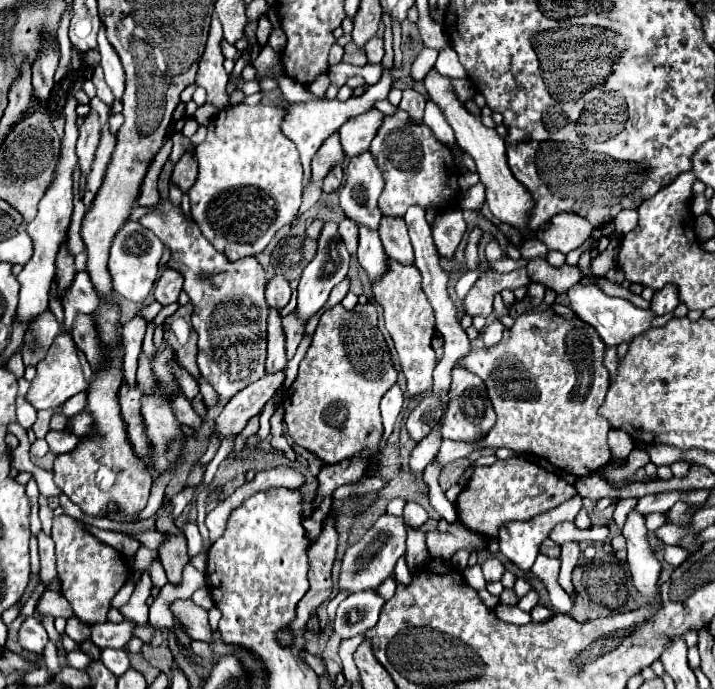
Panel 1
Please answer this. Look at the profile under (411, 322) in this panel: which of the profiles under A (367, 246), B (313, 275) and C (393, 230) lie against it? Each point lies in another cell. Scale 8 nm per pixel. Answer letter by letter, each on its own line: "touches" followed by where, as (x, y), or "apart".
A: touches (384, 274)
B: apart
C: touches (400, 262)

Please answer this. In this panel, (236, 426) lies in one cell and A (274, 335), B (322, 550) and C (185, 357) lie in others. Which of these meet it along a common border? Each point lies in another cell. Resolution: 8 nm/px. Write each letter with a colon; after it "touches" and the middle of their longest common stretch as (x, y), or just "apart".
A: touches (274, 372)
B: apart
C: apart

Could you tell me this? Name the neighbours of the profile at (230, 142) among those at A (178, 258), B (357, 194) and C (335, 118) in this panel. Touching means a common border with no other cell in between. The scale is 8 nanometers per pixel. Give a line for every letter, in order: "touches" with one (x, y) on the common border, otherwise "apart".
A: touches (214, 246)
B: apart
C: touches (292, 141)

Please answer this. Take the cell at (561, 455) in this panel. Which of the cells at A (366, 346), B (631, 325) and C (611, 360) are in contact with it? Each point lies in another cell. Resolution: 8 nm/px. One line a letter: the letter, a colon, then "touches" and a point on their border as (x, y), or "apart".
A: apart
B: touches (593, 329)
C: touches (603, 362)

